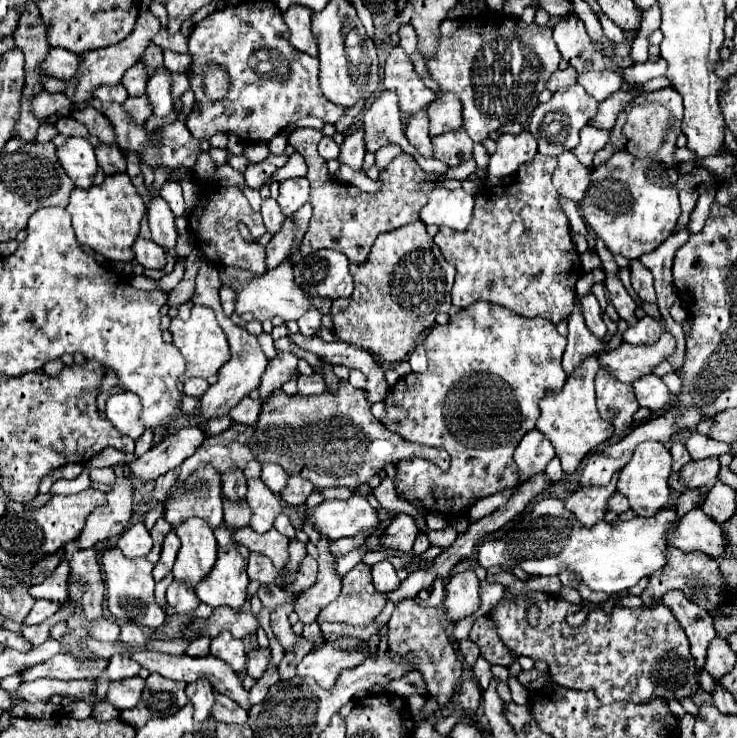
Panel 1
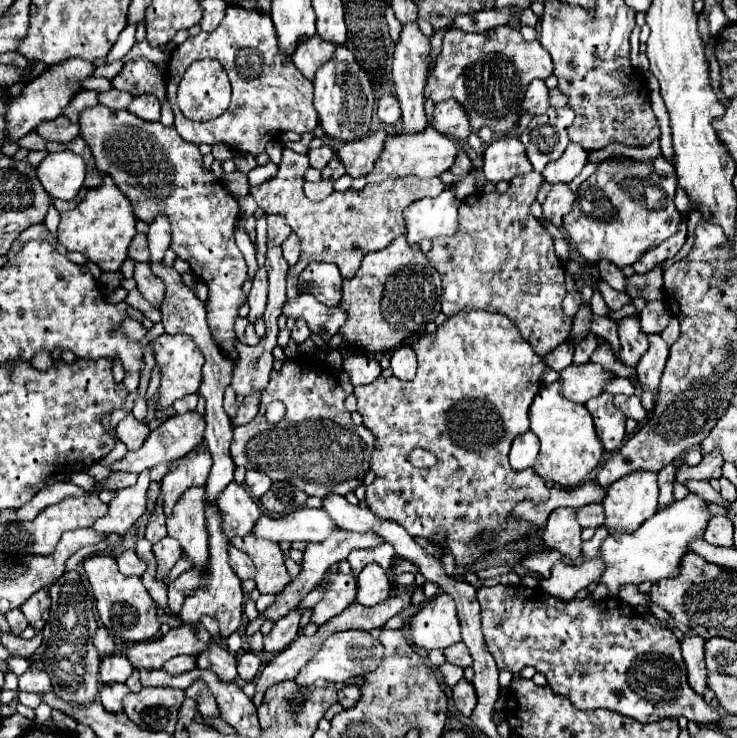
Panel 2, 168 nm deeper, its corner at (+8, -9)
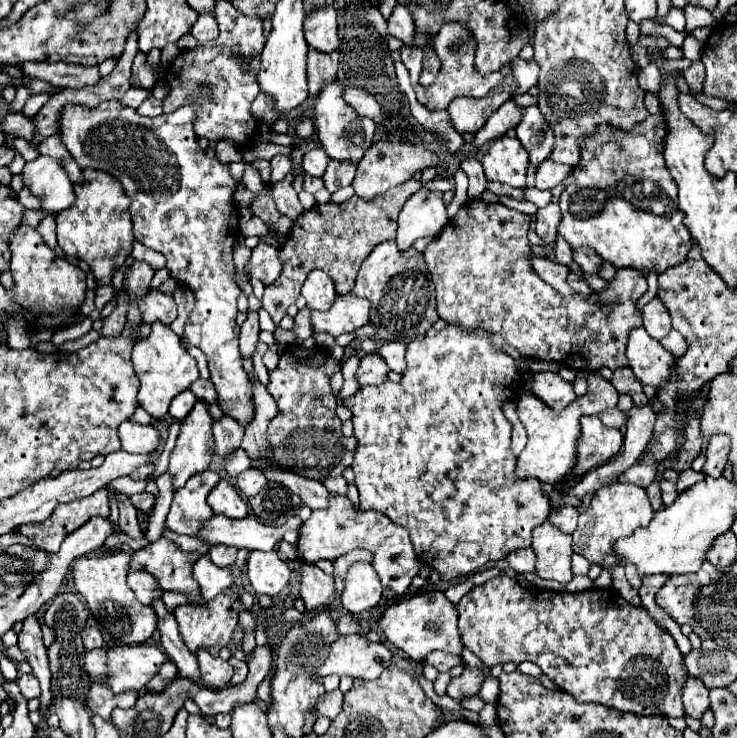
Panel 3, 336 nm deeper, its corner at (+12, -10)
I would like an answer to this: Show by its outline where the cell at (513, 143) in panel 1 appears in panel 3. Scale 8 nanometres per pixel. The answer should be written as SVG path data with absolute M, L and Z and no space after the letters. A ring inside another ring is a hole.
M500 136L482 158L482 164L490 182L502 182L514 188L526 186L528 152L518 138Z

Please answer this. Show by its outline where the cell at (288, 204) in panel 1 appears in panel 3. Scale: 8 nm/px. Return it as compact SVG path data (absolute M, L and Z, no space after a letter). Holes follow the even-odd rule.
M260 242L252 250L252 258L244 268L246 276L250 280L258 278L264 286L272 284L280 276L280 260L276 258L276 252L278 252L278 248L272 248L272 246L266 246Z

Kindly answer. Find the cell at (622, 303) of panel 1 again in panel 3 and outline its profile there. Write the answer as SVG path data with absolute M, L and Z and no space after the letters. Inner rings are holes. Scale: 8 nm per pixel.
M636 328L630 334L626 350L630 368L642 384L662 386L676 372L676 358L658 340L654 340L644 328Z

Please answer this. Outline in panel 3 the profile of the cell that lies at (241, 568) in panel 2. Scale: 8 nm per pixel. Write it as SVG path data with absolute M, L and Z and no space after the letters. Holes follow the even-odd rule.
M212 546L208 552L208 558L216 564L216 566L232 566L236 560L236 552L230 546Z

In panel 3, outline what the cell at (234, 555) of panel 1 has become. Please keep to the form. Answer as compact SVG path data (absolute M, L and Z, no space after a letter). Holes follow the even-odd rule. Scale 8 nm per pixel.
M228 588L222 594L218 594L212 602L208 602L206 606L184 604L184 606L178 606L174 610L174 618L178 622L178 632L180 632L184 644L188 646L188 650L192 654L196 654L198 648L204 648L212 656L218 656L218 652L224 646L228 646L228 642L232 638L232 632L234 632L234 628L238 624L238 614L234 610L234 600L236 600L236 594L234 594L232 588Z

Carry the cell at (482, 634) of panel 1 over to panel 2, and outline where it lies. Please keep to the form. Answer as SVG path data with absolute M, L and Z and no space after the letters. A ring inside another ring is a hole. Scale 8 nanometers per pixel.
M464 641L446 647L446 649L444 649L444 655L446 655L446 661L450 661L450 663L454 663L454 665L460 665L460 667L470 667L470 665L472 665L472 657L470 657L470 653L466 651Z

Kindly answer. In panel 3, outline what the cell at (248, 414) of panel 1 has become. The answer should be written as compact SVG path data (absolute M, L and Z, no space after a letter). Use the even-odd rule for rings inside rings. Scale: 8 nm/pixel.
M198 378L198 380L190 386L190 390L192 390L198 398L206 400L208 404L216 404L216 390L214 390L214 386L212 386L210 380L202 380L202 378Z

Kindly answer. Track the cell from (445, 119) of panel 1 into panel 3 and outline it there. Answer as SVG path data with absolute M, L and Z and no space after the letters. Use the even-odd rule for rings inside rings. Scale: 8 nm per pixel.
M502 82L496 88L492 88L484 98L456 98L452 106L448 106L454 128L460 134L480 130L486 118L512 98L512 92L514 92L514 86L508 82Z

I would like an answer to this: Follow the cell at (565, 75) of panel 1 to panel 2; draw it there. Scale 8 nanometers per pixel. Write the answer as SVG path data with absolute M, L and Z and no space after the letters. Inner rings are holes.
M542 79L532 81L532 85L528 87L528 93L524 97L524 111L532 111L534 115L544 113L550 107L550 93L548 87Z

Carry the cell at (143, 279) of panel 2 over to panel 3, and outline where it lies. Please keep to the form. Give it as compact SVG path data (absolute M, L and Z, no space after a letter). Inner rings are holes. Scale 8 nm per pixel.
M150 290L144 298L140 298L140 312L146 324L162 322L168 326L176 318L176 302L160 290Z

